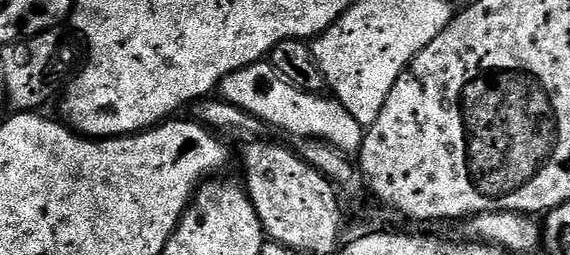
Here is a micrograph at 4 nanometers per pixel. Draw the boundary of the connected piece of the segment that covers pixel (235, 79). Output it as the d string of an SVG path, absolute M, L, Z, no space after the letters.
M271 61L256 62L252 66L242 68L238 72L230 72L230 76L226 76L220 82L218 87L219 97L224 101L234 104L238 108L242 108L246 112L250 112L254 116L258 116L258 120L264 122L265 127L281 130L284 134L289 134L295 140L319 140L328 142L334 148L338 148L342 153L349 156L355 155L360 149L360 145L364 142L366 128L358 123L354 116L338 102L336 98L327 96L323 93L311 94L302 88L294 88L294 84L290 84L285 78L280 77L280 73L274 69Z

